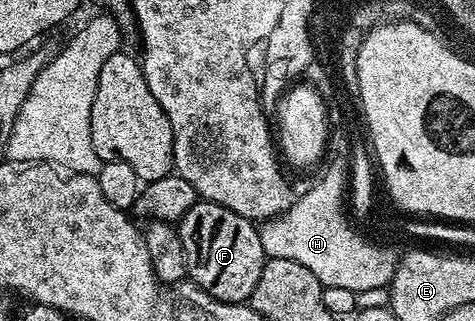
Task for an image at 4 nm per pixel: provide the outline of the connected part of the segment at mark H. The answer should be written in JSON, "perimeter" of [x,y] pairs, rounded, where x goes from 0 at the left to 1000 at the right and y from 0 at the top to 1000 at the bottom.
{"perimeter":[[[712,508],[699,511],[665,576],[640,604],[634,598],[594,670],[562,682],[549,698],[549,760],[562,804],[625,813],[642,835],[657,838],[657,850],[684,894],[741,900],[747,916],[773,900],[815,897],[832,857],[832,838],[838,835],[840,785],[834,788],[825,776],[827,766],[771,741],[739,698],[728,660],[731,595],[731,523]]]}

